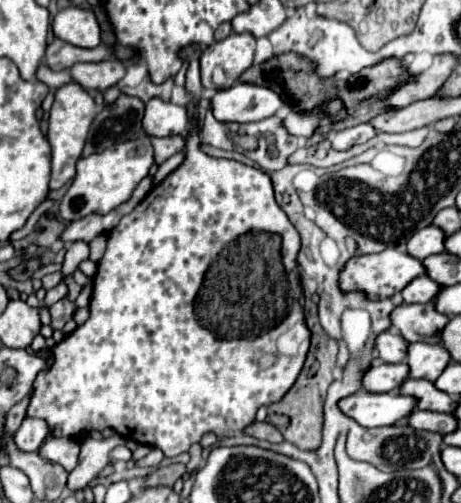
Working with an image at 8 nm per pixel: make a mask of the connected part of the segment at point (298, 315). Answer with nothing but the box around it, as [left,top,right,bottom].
[27,122,309,456]

